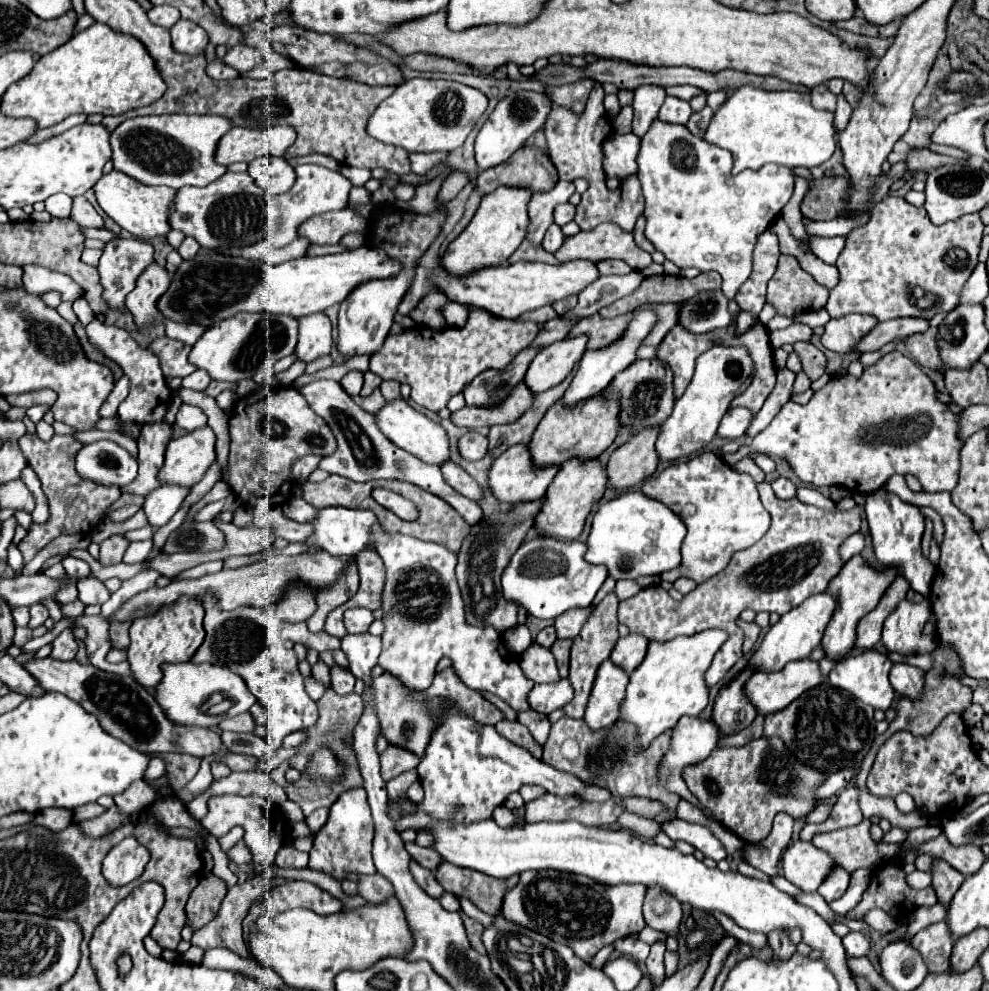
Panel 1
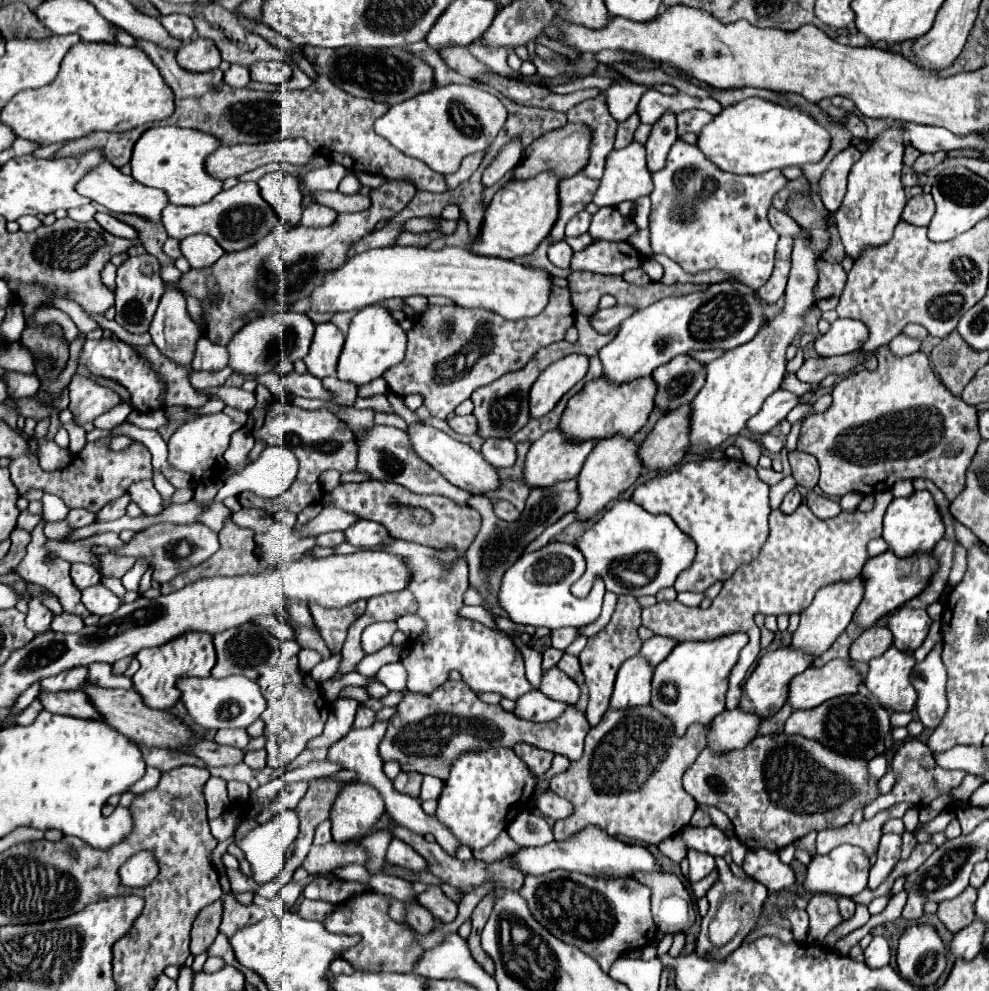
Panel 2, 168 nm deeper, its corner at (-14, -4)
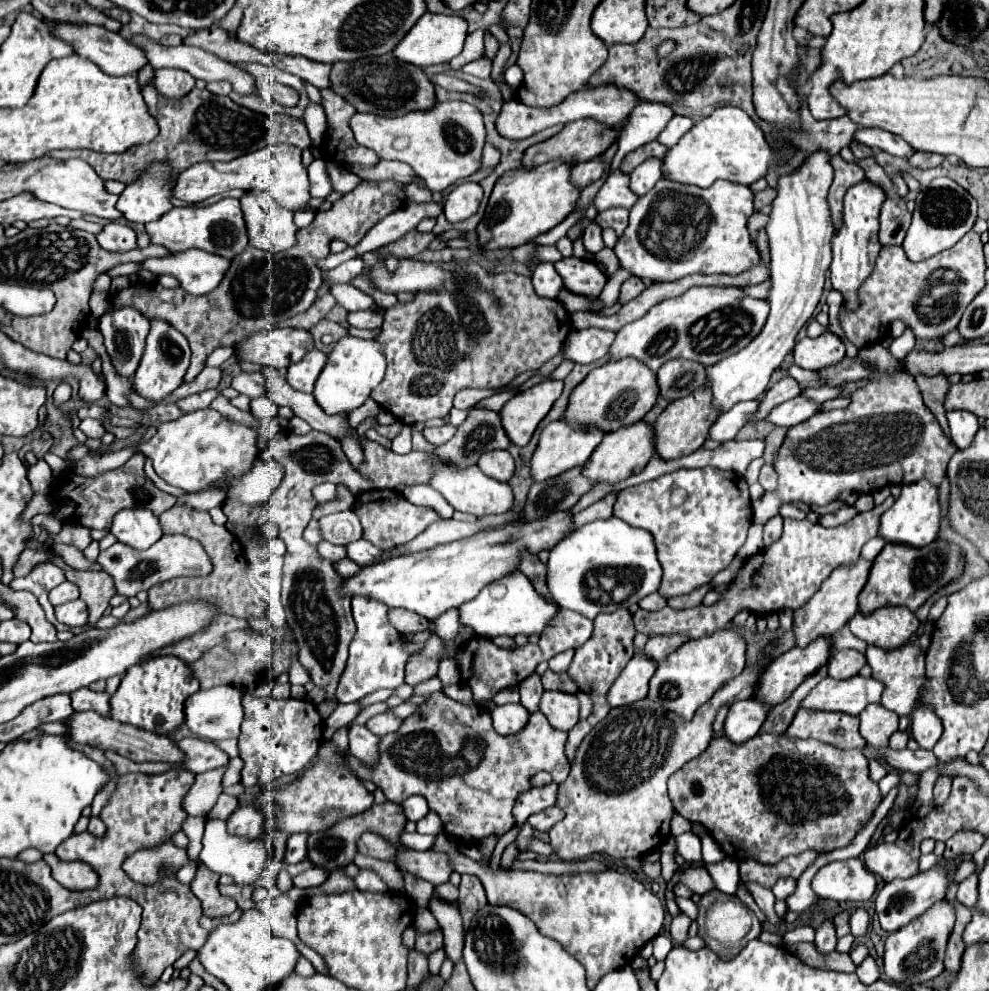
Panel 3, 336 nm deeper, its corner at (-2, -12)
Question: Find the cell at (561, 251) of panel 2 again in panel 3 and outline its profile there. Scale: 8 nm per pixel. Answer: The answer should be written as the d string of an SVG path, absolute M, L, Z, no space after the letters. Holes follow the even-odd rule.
M538 264L538 268L532 274L532 284L538 296L542 298L558 298L562 290L562 278L556 274L552 264Z

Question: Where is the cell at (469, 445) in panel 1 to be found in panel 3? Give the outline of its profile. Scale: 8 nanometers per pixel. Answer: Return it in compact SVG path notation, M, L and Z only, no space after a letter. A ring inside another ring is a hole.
M492 450L482 454L478 466L486 476L500 482L508 482L508 478L512 478L514 474L514 458L508 450Z

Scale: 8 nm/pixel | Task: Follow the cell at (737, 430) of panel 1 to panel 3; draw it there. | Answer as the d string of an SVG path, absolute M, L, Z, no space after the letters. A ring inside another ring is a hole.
M796 396L792 400L786 400L784 404L776 406L770 414L768 414L768 422L776 424L776 426L794 426L794 424L800 424L804 420L808 420L810 416L814 416L816 412L822 410L822 404L806 398L806 396Z

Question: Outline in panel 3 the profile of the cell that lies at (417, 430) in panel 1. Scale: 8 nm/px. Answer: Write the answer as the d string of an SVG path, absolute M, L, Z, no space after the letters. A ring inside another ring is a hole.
M440 462L436 466L434 478L430 480L430 486L434 490L438 490L454 510L460 510L460 512L466 512L466 514L476 514L478 518L486 516L486 514L504 514L512 508L512 502L514 502L512 488L506 482L492 480L490 476L480 472L478 466L470 466L466 470L460 470L452 464Z

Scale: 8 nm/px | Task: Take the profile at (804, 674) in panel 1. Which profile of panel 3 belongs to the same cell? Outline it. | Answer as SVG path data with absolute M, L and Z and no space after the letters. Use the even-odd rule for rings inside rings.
M854 676L848 680L824 678L806 700L802 700L802 708L812 710L834 710L858 716L868 704L878 704L882 696L884 684L874 678Z

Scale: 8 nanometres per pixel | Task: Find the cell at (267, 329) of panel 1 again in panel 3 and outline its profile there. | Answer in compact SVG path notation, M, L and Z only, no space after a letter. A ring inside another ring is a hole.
M274 328L270 332L256 332L248 340L240 342L236 346L238 360L248 360L256 362L262 366L274 366L274 368L286 368L290 364L300 362L310 350L314 348L314 338L308 330L298 330L298 328Z

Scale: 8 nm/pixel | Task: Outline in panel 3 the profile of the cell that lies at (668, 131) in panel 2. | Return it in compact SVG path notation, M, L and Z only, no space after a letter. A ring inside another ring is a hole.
M648 158L644 164L632 170L630 174L630 190L638 196L644 196L652 186L662 178L662 160Z

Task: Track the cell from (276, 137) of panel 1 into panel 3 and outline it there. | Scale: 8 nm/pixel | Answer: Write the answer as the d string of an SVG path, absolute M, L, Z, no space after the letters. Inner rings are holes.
M288 144L266 146L262 150L244 154L236 160L230 160L230 162L200 162L200 164L194 164L180 174L178 184L174 188L174 198L192 204L192 202L202 202L202 200L206 200L214 194L228 192L232 188L240 188L240 190L246 190L246 192L248 190L270 192L272 198L288 210L300 208L310 200L308 172L302 166L300 148L288 146Z

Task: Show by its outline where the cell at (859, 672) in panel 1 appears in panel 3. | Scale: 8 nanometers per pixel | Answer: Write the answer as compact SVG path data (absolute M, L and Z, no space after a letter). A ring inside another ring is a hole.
M906 642L904 646L900 646L900 650L886 650L886 652L880 650L878 646L868 646L866 660L872 668L872 678L884 684L884 694L880 704L896 712L898 716L908 716L916 704L918 690L924 680L924 652L920 650L920 646Z

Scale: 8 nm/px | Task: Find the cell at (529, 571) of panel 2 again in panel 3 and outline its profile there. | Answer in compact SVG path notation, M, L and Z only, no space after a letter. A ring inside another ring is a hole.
M516 570L516 574L508 574L490 586L486 586L472 602L466 602L458 608L460 626L468 626L474 630L476 636L482 638L496 638L496 636L516 636L516 634L540 634L544 626L550 622L550 618L556 616L558 606L542 598L532 582Z

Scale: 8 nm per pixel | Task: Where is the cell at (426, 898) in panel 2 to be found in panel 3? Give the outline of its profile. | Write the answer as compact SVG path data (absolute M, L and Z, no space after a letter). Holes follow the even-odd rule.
M430 932L430 934L416 934L416 950L424 952L426 956L434 954L442 946L442 932Z

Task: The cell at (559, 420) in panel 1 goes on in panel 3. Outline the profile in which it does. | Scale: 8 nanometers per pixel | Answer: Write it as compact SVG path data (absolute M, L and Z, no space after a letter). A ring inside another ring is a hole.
M622 358L620 362L608 362L600 368L590 370L584 382L580 382L570 394L568 410L564 416L574 428L596 426L604 432L612 432L642 420L654 406L658 392L660 388L656 382L656 374L652 374L648 366L636 362L636 358Z

